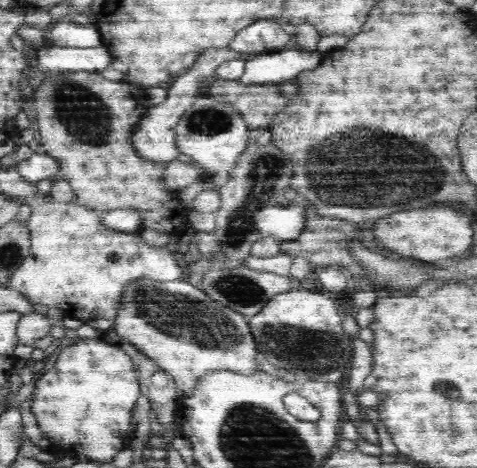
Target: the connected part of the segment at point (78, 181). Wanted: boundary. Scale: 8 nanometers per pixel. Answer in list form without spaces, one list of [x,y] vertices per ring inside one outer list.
[[[66,71],[58,79],[44,79],[36,93],[36,125],[40,127],[40,149],[59,163],[61,179],[70,184],[78,205],[88,206],[98,213],[134,207],[141,215],[142,229],[162,231],[170,236],[169,245],[174,246],[187,227],[187,209],[180,203],[177,192],[168,190],[162,182],[166,175],[166,163],[149,163],[139,159],[131,147],[135,126],[148,111],[148,95],[139,86],[128,81],[105,79],[101,73]]]

